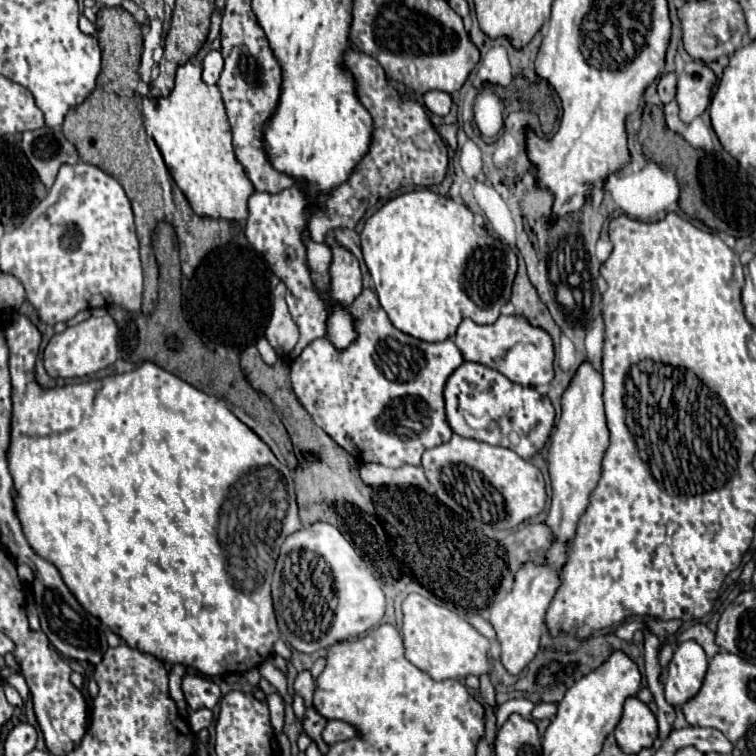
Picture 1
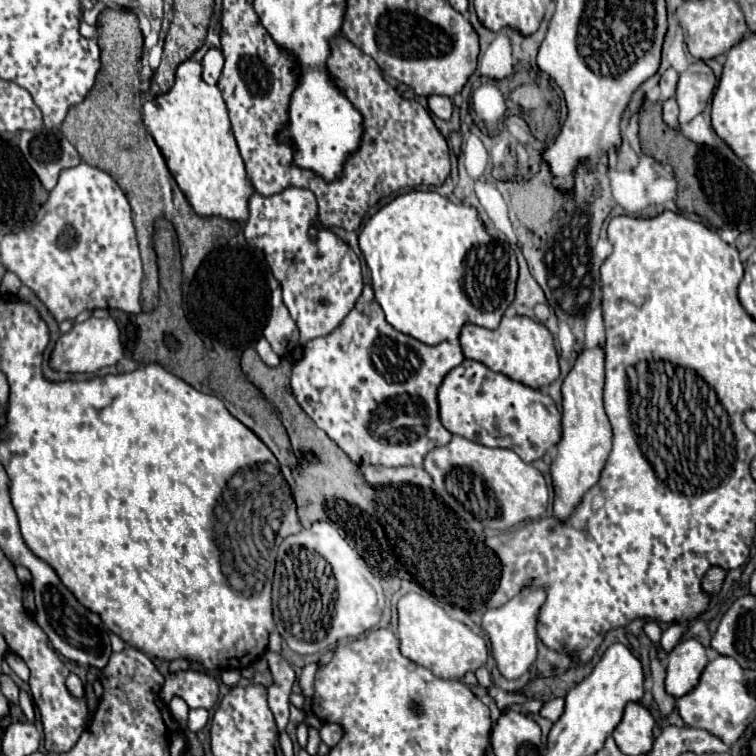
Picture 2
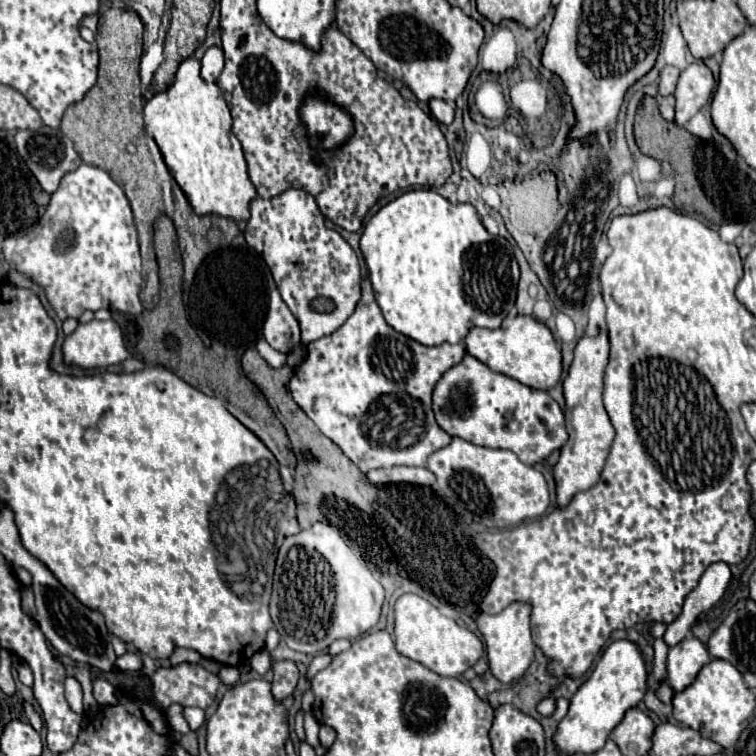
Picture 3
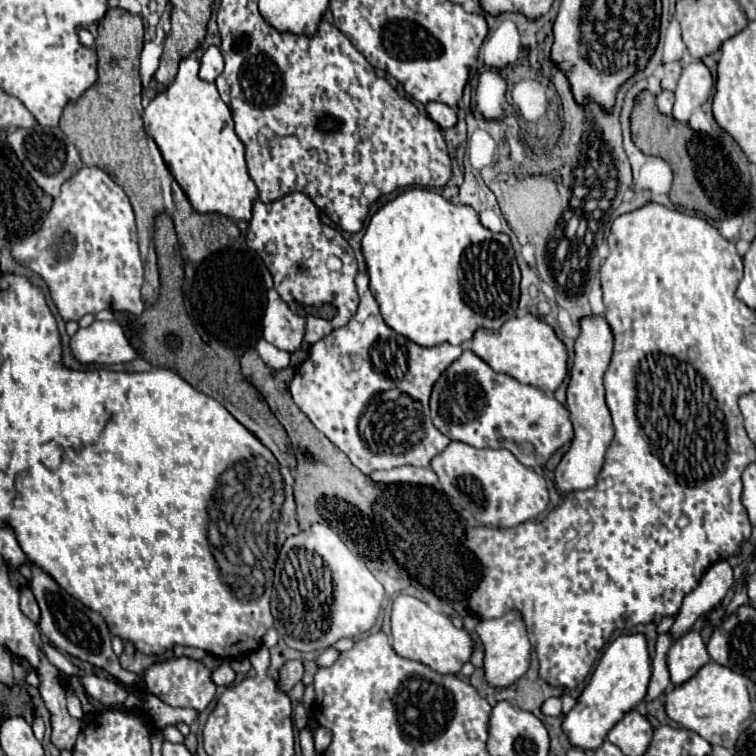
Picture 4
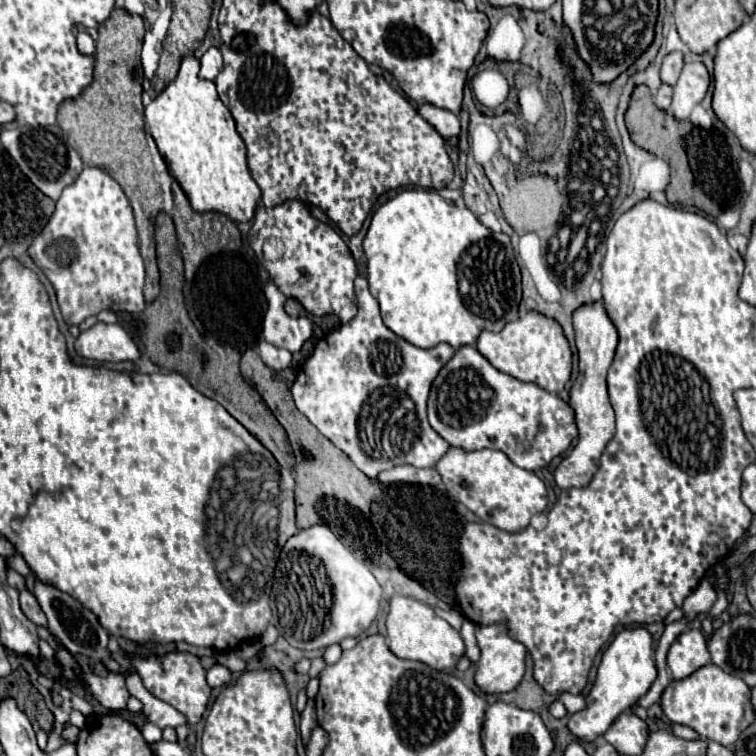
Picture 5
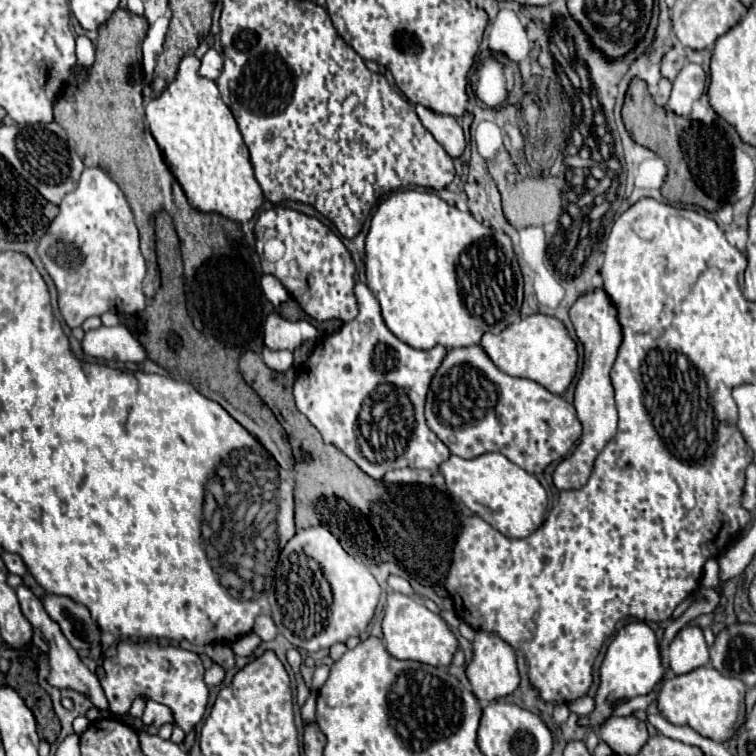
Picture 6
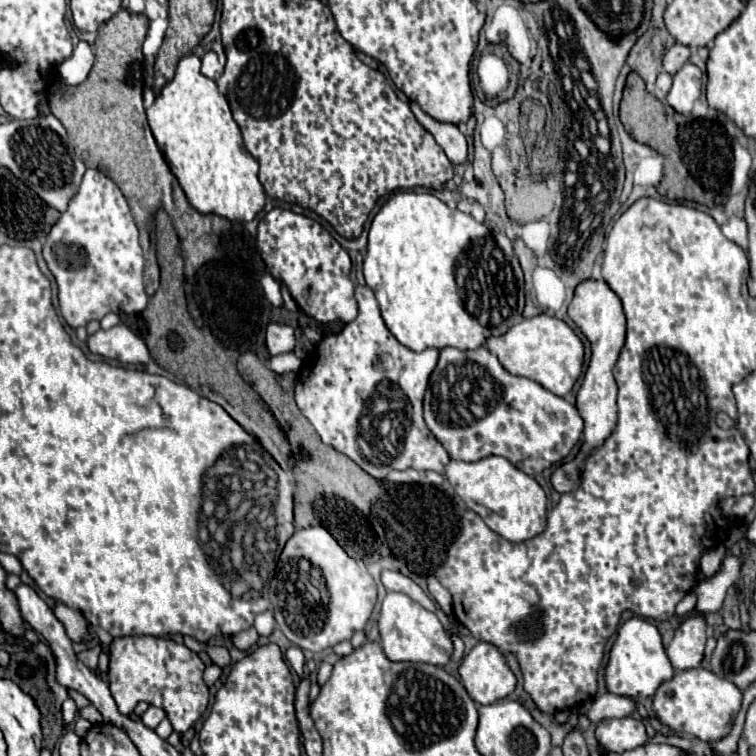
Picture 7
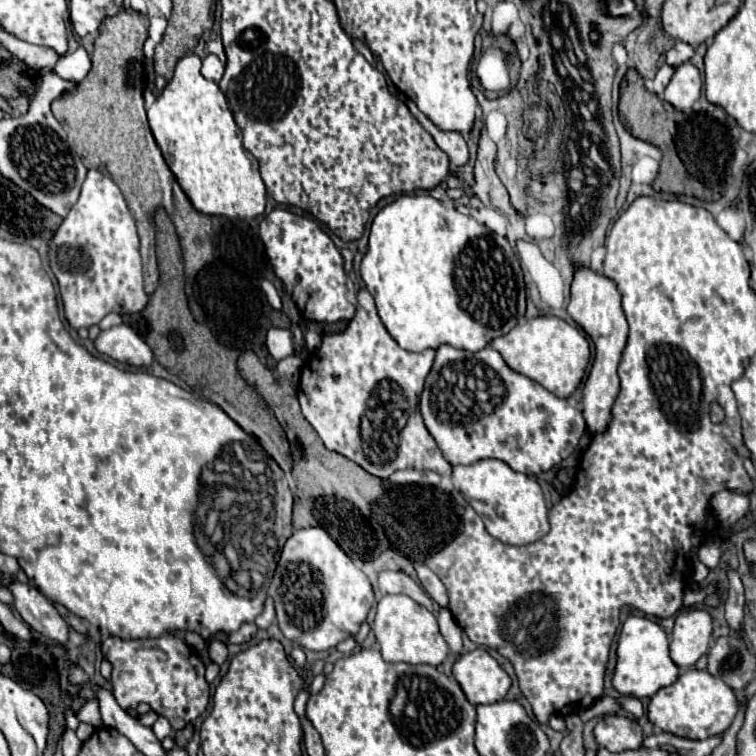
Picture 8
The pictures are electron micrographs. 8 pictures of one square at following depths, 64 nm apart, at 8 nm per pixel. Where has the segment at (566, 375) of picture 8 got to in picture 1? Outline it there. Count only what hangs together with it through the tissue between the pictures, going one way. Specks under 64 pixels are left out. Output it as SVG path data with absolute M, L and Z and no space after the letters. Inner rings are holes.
M500 316L490 326L480 326L472 320L464 320L452 340L460 348L464 360L478 362L492 370L498 370L516 384L542 386L550 384L554 378L552 338L546 330L532 326L524 316Z

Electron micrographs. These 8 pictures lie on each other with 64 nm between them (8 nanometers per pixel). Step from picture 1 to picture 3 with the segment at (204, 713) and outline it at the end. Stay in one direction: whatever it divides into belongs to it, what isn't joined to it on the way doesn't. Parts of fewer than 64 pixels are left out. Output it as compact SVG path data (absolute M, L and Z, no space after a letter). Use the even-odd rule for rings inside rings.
M184 708L184 718L188 720L190 730L196 730L204 722L204 710L200 710L200 708Z

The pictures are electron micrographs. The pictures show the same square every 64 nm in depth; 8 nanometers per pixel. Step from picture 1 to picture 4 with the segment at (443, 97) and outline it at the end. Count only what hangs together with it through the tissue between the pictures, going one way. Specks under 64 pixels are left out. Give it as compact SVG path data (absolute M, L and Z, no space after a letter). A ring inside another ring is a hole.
M428 102L426 104L426 114L428 118L432 118L442 130L448 130L448 128L454 128L458 118L456 118L456 112L452 108L448 108L446 104L440 104L440 102Z

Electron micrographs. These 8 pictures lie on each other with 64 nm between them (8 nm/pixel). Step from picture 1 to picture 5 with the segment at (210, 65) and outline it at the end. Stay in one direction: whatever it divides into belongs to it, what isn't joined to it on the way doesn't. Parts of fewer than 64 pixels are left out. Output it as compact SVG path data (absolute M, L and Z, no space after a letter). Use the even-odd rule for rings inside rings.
M210 48L202 58L200 58L200 78L204 80L214 80L218 72L222 70L222 54L218 48Z

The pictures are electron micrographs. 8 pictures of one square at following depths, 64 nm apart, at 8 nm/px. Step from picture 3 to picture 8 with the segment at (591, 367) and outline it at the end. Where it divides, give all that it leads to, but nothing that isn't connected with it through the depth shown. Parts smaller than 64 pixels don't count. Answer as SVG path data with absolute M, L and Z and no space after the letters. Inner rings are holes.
M578 266L574 270L572 286L570 286L570 304L568 314L572 320L592 338L596 346L596 360L592 364L592 372L584 386L584 418L592 432L602 432L608 426L610 408L618 396L620 390L620 378L618 378L618 364L622 358L622 352L626 348L628 338L628 324L620 306L620 292L616 284L598 272L594 272L590 266Z

